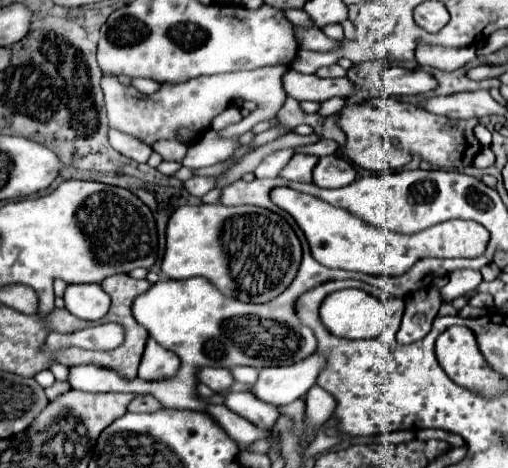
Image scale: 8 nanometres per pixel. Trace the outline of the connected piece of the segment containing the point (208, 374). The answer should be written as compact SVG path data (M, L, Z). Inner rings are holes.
M207 367L199 371L199 381L205 383L207 387L211 387L215 393L225 393L233 383L233 375L229 369L215 369L215 367Z

